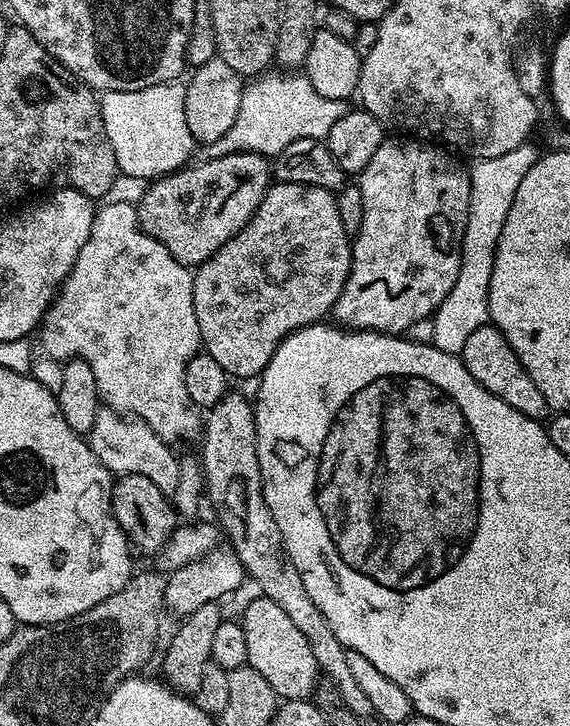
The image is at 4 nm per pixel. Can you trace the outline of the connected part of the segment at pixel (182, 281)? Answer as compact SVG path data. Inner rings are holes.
M115 202L113 205L101 203L95 209L92 225L90 226L90 238L86 238L86 246L78 254L70 274L60 285L53 301L48 306L44 319L38 325L38 337L40 344L44 347L44 352L48 356L53 356L59 362L67 362L73 358L79 358L90 362L90 370L94 370L94 382L98 382L98 391L100 399L107 407L115 412L127 414L129 417L146 422L154 434L158 434L162 439L169 442L176 440L194 441L202 432L202 416L198 411L192 399L186 394L186 366L190 358L194 358L201 351L200 331L198 330L198 318L194 314L194 286L192 285L193 273L189 265L178 262L162 242L150 238L140 229L138 214L136 213L136 204L127 204L126 202Z

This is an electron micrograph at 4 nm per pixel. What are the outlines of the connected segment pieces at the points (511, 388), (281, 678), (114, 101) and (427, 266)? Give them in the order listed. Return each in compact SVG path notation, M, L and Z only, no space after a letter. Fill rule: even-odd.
M489 322L478 326L478 330L470 334L466 346L462 346L458 355L460 361L466 366L466 370L470 370L470 378L474 378L478 386L490 390L494 398L502 398L506 406L514 406L518 414L539 421L543 421L549 415L550 409L546 398L542 398L542 390L534 386L534 378L526 374L522 362L518 362L518 354L514 354L510 342L506 342L502 330L498 330L495 324Z
M261 595L247 606L242 623L246 634L247 667L258 670L281 701L309 699L316 691L318 667L311 644L294 626L293 619L277 603Z
M173 82L133 92L105 92L99 97L106 134L121 173L151 182L185 167L193 159L194 141L190 126L186 126L184 89L183 83Z
M404 134L393 135L385 138L382 146L374 158L370 158L370 166L366 166L364 172L359 173L358 187L362 190L362 226L356 231L352 240L352 265L350 274L346 278L346 286L342 286L342 294L338 294L338 302L332 307L331 315L336 316L335 323L348 330L363 330L365 332L379 332L381 334L404 334L414 322L429 319L435 313L436 307L450 294L450 286L454 278L458 278L460 269L460 239L464 236L464 227L468 217L468 203L470 202L469 173L460 164L455 164L449 153L443 147L432 142L425 142L420 138L409 138Z

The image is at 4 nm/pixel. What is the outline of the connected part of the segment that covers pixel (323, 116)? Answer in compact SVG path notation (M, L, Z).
M271 72L245 83L242 106L238 110L234 126L230 126L224 137L216 142L216 148L212 148L212 152L216 152L216 158L222 158L231 152L258 152L265 158L274 158L282 150L286 150L290 142L298 142L298 138L324 140L330 126L334 126L334 122L344 116L345 101L324 100L322 94L318 94L314 86L310 86L307 76Z

